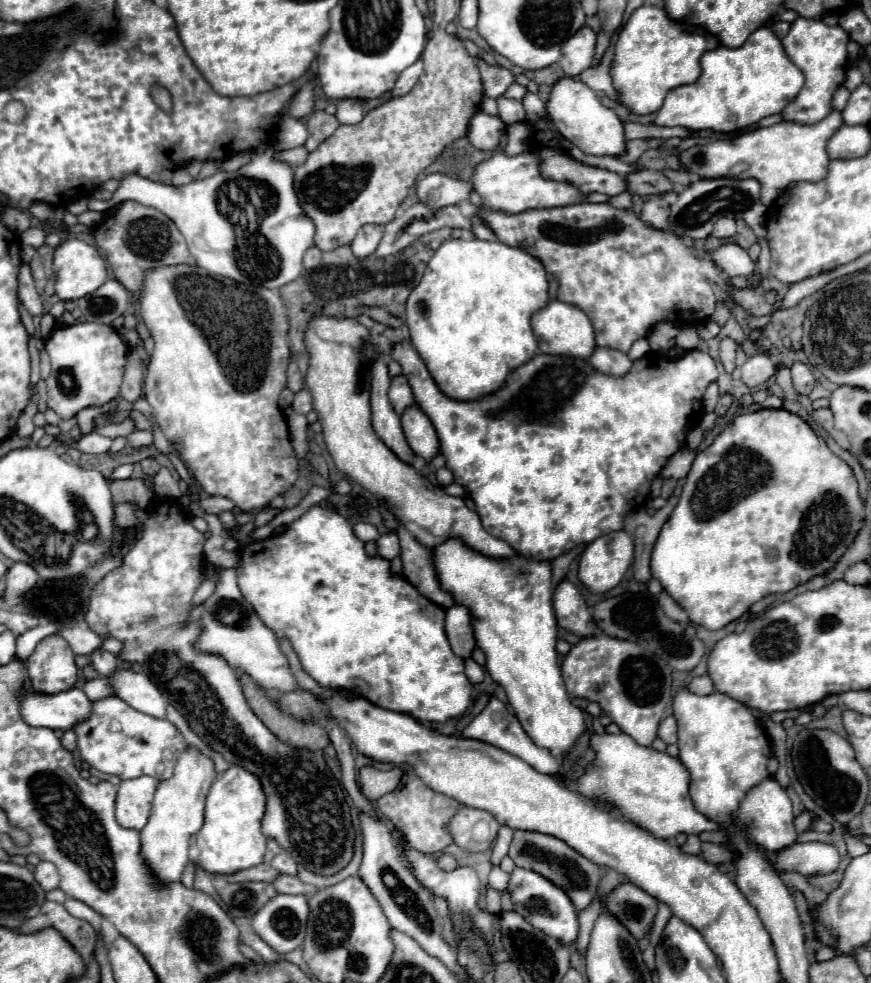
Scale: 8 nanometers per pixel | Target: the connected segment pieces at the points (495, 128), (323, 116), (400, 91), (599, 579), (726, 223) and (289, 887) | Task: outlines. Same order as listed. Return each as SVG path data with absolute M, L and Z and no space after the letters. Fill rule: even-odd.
M476 112L468 126L468 140L478 150L494 150L500 144L500 136L504 130L504 122L498 116L488 116L484 112Z
M314 112L310 118L308 118L308 140L306 140L306 148L312 152L320 142L324 142L328 136L332 136L332 132L340 126L340 122L336 120L336 116L330 116L326 112Z
M422 60L414 62L412 66L408 66L408 68L400 74L400 78L396 80L396 86L394 86L394 90L392 90L392 96L404 96L404 94L408 94L408 92L414 88L414 84L418 82L420 74L422 74Z
M624 530L600 536L582 552L578 578L592 592L608 592L626 574L632 564L632 552L632 538Z
M724 216L720 220L716 220L714 224L714 230L712 230L712 236L720 238L720 240L728 240L736 234L736 224L734 224L734 218L730 216Z
M280 876L280 880L274 882L276 890L282 894L306 894L306 884L298 876Z

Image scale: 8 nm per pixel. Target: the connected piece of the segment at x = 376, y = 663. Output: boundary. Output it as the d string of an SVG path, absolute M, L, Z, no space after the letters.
M314 506L304 516L300 516L296 522L292 522L286 532L282 532L278 536L270 536L266 540L256 540L256 542L244 546L240 550L240 560L242 560L242 564L238 568L238 586L244 594L244 598L256 608L260 620L270 630L274 630L276 636L286 636L292 642L292 648L298 654L302 668L322 686L330 686L336 690L350 690L352 694L372 700L372 704L386 708L386 710L412 712L412 716L422 722L446 722L448 718L462 716L466 712L466 708L470 706L472 684L468 682L468 678L464 674L464 660L458 658L448 644L448 638L444 632L444 610L438 604L424 598L406 578L392 576L388 560L384 560L380 556L370 558L364 550L364 542L354 536L350 522L344 516L340 516L338 512L328 510L326 506Z

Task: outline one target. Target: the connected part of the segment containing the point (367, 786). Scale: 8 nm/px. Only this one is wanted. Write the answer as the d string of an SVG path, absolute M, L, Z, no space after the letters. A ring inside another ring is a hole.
M372 766L360 768L360 788L370 802L376 802L380 796L392 792L398 786L400 778L402 778L400 768L392 770L376 770Z

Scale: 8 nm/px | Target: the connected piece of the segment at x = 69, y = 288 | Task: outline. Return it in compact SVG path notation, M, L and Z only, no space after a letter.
M64 238L54 250L54 290L60 300L78 300L92 294L106 278L106 262L100 252L80 240Z

